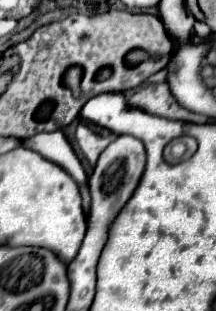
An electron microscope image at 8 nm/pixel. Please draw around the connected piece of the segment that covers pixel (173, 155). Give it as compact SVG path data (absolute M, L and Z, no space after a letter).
M180 135L180 137L176 137L172 143L166 145L166 149L164 149L164 159L166 159L168 163L180 163L180 161L184 161L184 159L190 159L190 157L196 153L196 147L198 147L198 143L196 143L194 137L190 137L190 135Z

